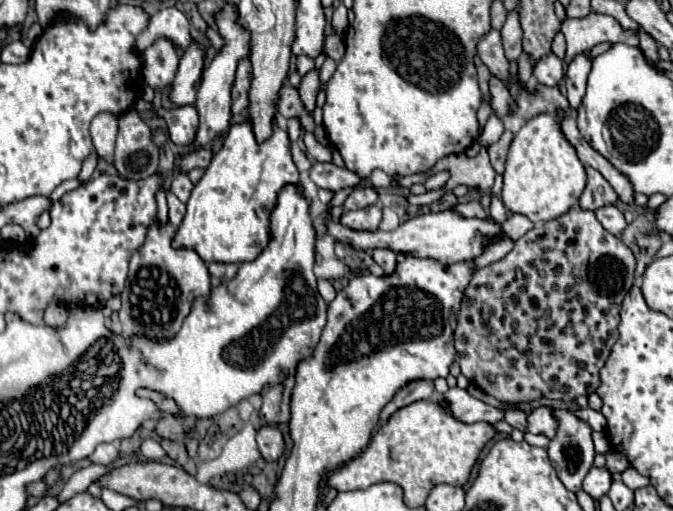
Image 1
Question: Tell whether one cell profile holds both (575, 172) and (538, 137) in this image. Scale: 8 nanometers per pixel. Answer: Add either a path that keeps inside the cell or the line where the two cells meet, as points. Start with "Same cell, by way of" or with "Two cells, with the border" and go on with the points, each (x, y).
Same cell, by way of (567, 170), (556, 152), (544, 145)

